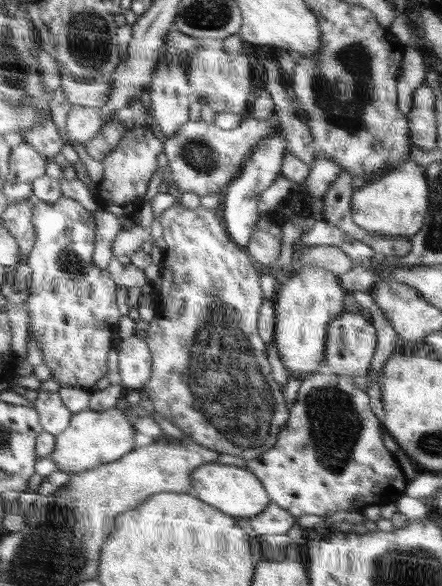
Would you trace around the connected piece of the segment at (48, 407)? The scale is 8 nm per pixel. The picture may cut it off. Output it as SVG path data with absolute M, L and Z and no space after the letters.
M39 390L37 398L33 402L33 408L38 413L38 420L42 430L49 434L61 434L70 424L72 413L63 405L58 392Z

